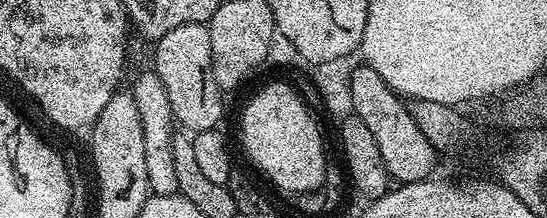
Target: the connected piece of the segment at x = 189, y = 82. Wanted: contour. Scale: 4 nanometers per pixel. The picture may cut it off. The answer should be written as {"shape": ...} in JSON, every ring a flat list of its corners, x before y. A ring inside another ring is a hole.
{"shape":[[203,23,179,25,179,29,171,29,167,37,156,40,154,47,157,48,153,51,151,67,159,81,163,81,163,89,167,89,174,120,193,133,214,130,225,115,225,103,221,100,222,89,213,76,208,26]]}

